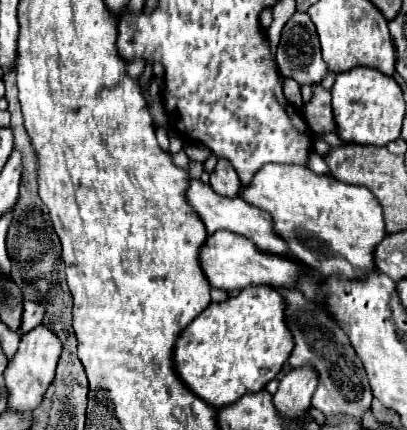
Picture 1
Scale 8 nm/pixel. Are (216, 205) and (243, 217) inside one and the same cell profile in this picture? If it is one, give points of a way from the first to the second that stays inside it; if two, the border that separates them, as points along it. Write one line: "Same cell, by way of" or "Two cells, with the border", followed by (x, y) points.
Same cell, by way of (230, 218)

